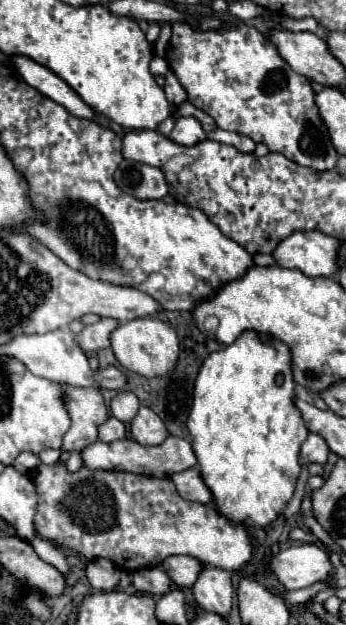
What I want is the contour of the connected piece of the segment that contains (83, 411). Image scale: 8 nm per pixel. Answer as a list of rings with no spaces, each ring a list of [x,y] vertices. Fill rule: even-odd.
[[[61,385],[61,393],[65,397],[65,409],[71,417],[71,427],[65,433],[61,447],[61,459],[67,461],[67,453],[71,449],[81,451],[97,441],[97,427],[107,419],[107,407],[97,387]]]

